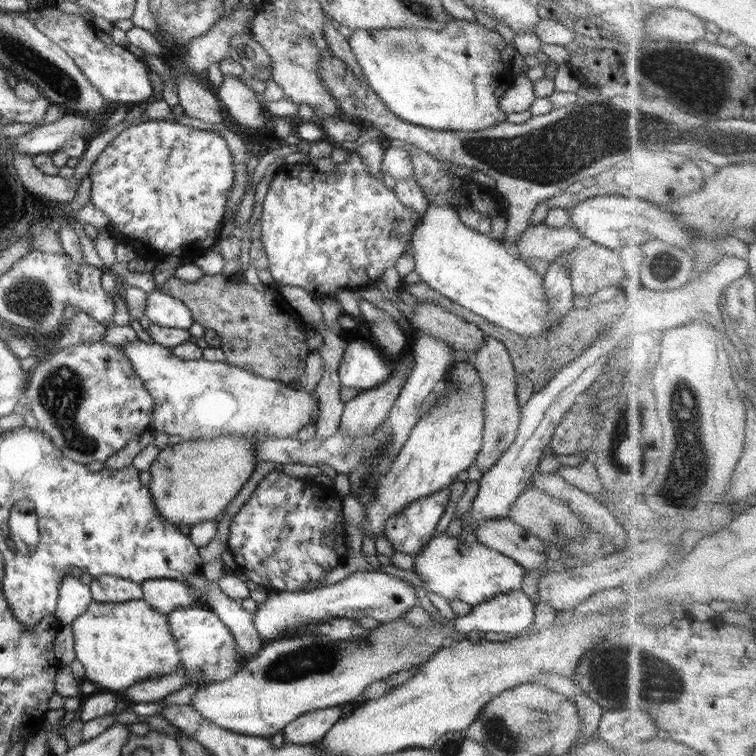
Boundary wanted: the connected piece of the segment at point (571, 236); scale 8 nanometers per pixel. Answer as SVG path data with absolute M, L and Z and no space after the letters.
M532 224L517 241L516 248L521 260L536 259L543 263L549 263L562 253L586 243L583 236L570 224L562 229Z

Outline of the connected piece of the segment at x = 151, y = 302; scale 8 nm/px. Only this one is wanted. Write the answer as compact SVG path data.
M159 289L147 293L145 315L157 326L189 330L194 324L191 310L177 298Z

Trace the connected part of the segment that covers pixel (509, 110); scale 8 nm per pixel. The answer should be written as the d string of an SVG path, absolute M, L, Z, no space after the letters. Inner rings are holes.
M523 64L523 73L516 78L516 84L510 86L499 98L498 106L507 115L528 110L537 96L534 96L533 82L526 77L530 67Z

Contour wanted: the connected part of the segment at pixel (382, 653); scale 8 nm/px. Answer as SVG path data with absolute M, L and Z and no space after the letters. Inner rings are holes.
M432 616L431 619L435 622L435 629L432 631L416 631L408 627L401 617L386 623L376 623L370 628L367 638L355 638L338 644L331 644L329 640L315 633L293 639L274 639L265 643L256 655L245 658L243 667L234 676L202 684L192 696L190 706L214 726L220 726L234 734L272 738L300 715L352 703L370 684L428 662L438 650L449 643L449 632L442 626L442 620L435 620Z

